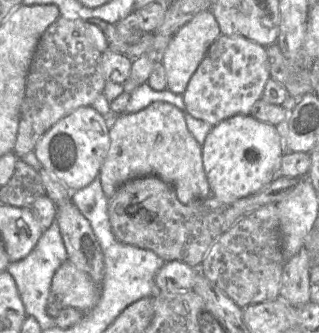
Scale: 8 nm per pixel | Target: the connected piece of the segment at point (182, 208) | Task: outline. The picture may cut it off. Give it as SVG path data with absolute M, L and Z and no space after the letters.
M279 175L257 193L232 203L220 202L210 195L201 201L182 204L174 188L160 178L137 177L121 185L109 199L111 230L119 242L151 250L165 262L180 261L200 267L210 247L238 220L266 204L277 204L295 189L300 179Z

